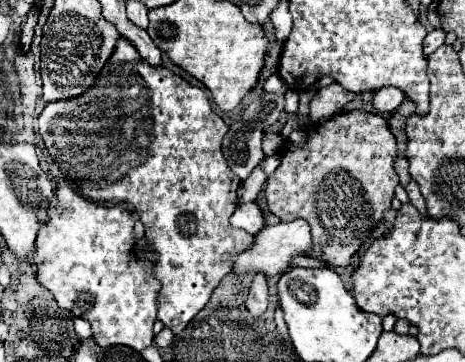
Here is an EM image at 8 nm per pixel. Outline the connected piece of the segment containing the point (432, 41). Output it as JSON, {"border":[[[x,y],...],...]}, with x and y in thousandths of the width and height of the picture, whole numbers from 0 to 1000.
{"border":[[[927,80],[910,113],[910,141],[914,152],[927,152],[935,135],[944,135],[953,124],[953,108],[957,108],[957,86],[948,80]]]}

